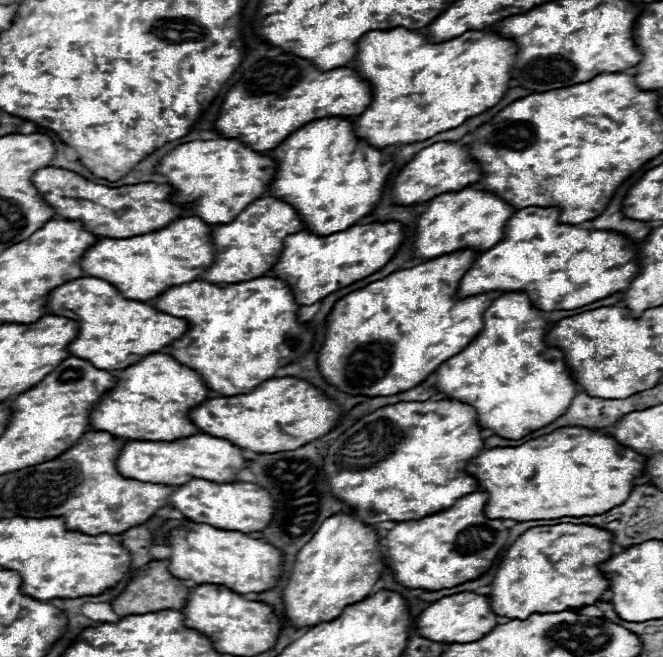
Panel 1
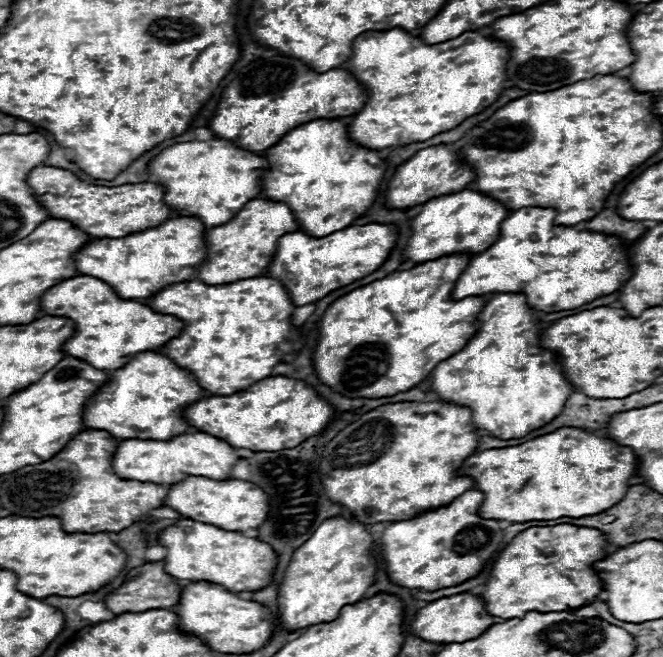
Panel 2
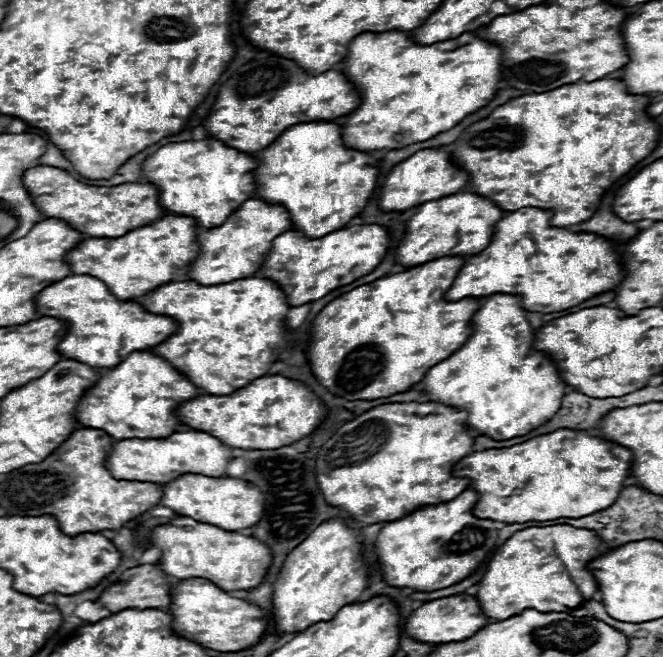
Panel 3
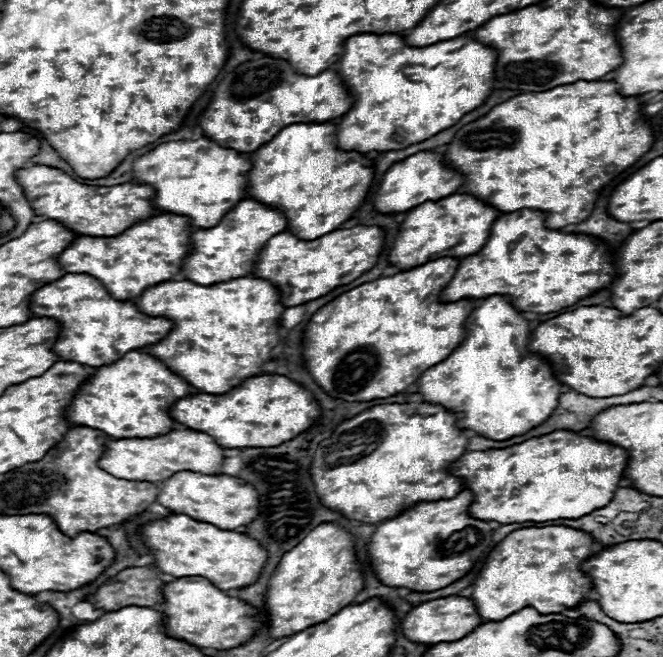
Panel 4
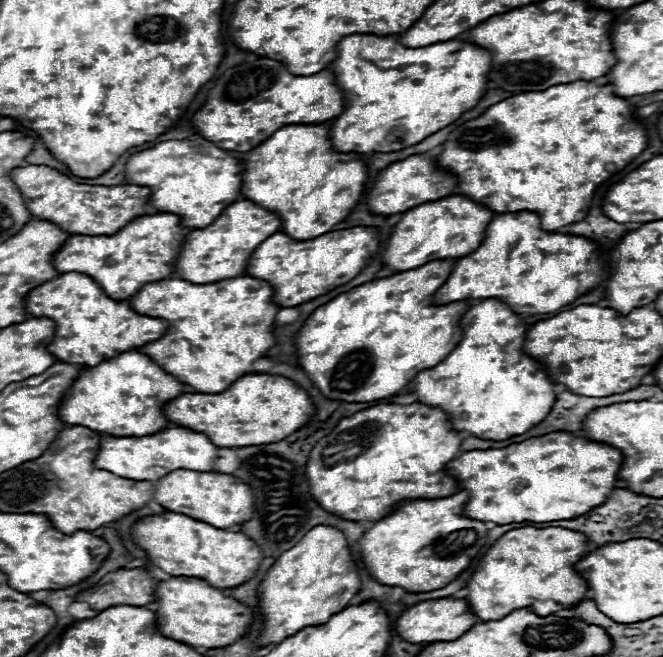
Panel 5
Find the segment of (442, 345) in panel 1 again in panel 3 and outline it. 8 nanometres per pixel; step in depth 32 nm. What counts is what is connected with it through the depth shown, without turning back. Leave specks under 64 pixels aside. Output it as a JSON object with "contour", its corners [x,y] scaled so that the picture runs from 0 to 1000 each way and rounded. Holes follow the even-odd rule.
{"contour":[[[670,390],[649,396],[618,411],[534,438],[531,444],[501,457],[471,493],[465,548],[477,578],[501,600],[522,609],[582,606],[600,597],[612,597],[643,572],[643,563],[667,551],[667,545],[685,539],[685,533],[694,533],[697,521],[703,521],[709,511],[709,484],[724,472],[730,457],[700,454],[691,460],[676,460],[670,454],[673,441],[679,441],[679,429],[685,429],[685,417],[691,417],[691,405],[697,405],[697,393],[703,390]]]}

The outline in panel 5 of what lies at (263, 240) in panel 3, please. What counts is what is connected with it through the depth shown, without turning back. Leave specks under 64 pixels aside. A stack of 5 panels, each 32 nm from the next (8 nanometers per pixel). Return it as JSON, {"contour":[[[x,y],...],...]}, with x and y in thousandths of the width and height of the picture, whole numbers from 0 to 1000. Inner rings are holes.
{"contour":[[[359,304],[356,311],[341,317],[323,341],[302,350],[290,350],[281,359],[278,381],[265,402],[265,417],[275,420],[275,426],[293,432],[317,432],[368,420],[374,396],[383,387],[383,381],[401,362],[407,362],[422,350],[425,350],[425,335],[419,332],[419,326],[407,326],[404,320],[395,320],[395,314],[383,314],[383,307]]]}

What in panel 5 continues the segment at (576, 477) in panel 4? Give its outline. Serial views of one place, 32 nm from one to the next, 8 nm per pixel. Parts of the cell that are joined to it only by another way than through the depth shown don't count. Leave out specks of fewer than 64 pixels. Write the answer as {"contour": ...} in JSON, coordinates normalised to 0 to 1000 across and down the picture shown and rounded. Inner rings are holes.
{"contour":[[[833,658],[814,667],[799,667],[754,685],[709,685],[697,688],[691,697],[673,706],[673,721],[685,725],[694,737],[694,746],[709,749],[709,764],[703,767],[700,782],[727,795],[772,798],[772,795],[833,795],[833,791],[860,791],[872,782],[884,782],[896,770],[914,764],[914,758],[929,743],[932,715],[938,709],[938,688],[911,673],[890,673],[887,667],[866,664],[860,658]]]}

